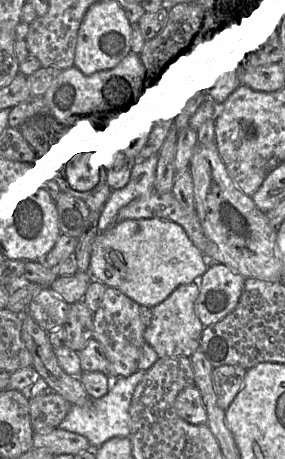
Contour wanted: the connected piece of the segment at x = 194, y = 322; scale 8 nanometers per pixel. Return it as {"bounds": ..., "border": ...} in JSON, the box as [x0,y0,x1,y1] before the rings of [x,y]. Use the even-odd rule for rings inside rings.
{"bounds":[144,283,204,358],"border":[[[195,283],[180,285],[167,299],[153,307],[152,320],[144,331],[144,339],[159,358],[190,358],[200,348],[204,326],[194,310],[194,303],[199,292],[200,288]]]}

